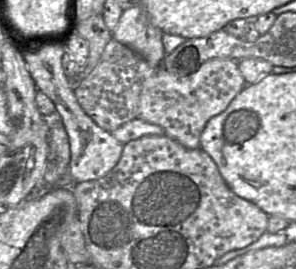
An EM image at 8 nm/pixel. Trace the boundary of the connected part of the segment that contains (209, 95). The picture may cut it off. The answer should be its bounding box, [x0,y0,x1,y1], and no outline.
[137,59,246,149]

